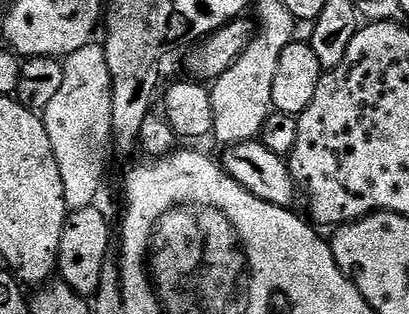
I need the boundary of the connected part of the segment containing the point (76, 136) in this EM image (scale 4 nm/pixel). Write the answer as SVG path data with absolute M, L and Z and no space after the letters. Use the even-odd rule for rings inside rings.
M92 42L63 60L64 81L42 112L45 132L57 159L68 211L92 207L103 180L103 148L109 142L112 92L103 44Z

